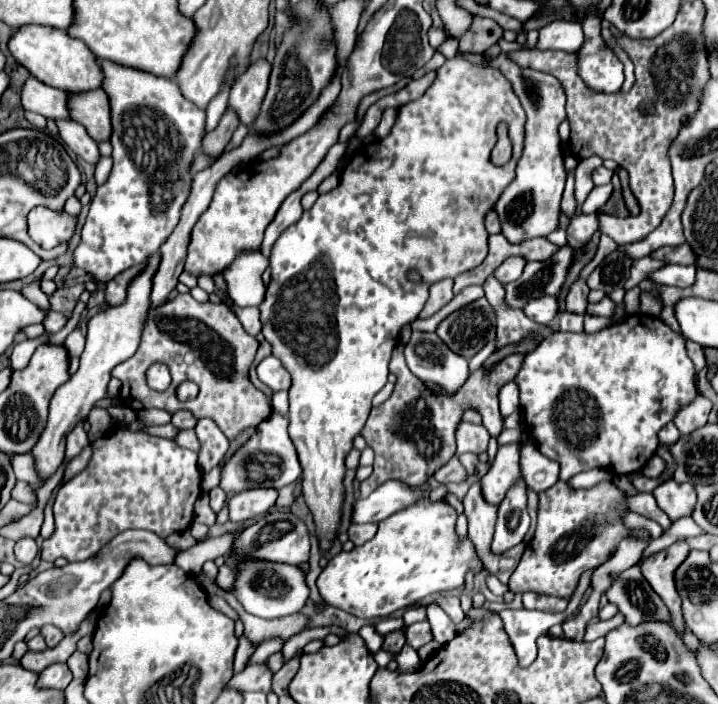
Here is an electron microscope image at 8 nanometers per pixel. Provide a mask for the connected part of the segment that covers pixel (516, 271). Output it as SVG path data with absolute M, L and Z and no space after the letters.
M511 256L495 270L495 278L501 284L509 284L509 282L513 282L513 280L517 280L521 276L525 264L527 264L527 260L523 256Z

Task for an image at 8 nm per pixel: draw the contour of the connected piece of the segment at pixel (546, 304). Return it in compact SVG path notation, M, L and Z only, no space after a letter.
M541 296L525 306L525 314L539 324L551 324L559 314L559 302L555 296Z

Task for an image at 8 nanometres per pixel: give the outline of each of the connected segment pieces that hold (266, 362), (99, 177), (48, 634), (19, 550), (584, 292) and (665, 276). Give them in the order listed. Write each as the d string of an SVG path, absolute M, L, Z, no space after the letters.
M267 356L257 364L257 378L273 392L289 390L291 386L291 378L287 370L281 366L281 362L275 356Z
M101 158L97 164L97 170L95 170L97 186L101 186L109 178L109 172L111 172L111 158Z
M43 626L43 628L41 628L41 636L45 638L45 642L47 642L49 648L57 646L57 644L61 642L61 638L63 638L61 630L57 630L55 626Z
M25 536L25 538L17 540L17 544L15 544L15 556L17 556L19 562L31 564L31 560L35 558L35 554L37 554L37 544L35 544L35 540L31 536Z
M577 280L573 282L569 294L567 294L567 312L573 312L573 314L585 314L587 312L587 296L589 296L589 286L585 284L585 280Z
M667 264L665 268L653 272L649 276L653 282L657 284L665 284L665 286L677 286L677 288L689 288L695 284L695 268L691 266L673 266Z

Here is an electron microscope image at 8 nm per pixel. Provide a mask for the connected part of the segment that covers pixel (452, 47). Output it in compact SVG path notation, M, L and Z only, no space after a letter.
M445 34L445 42L437 48L437 52L441 52L445 58L453 58L457 54L457 44L459 44L459 40L455 36Z

